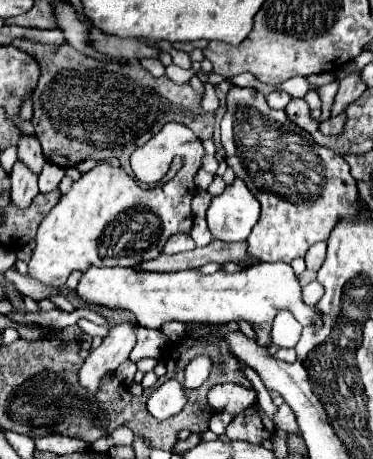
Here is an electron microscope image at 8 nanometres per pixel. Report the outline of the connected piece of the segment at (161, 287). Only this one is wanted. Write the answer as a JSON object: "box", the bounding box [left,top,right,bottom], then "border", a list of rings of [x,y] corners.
{"box":[77,263,323,331],"border":[[[259,263],[245,267],[239,273],[217,271],[213,275],[201,275],[193,269],[177,273],[151,273],[133,271],[125,267],[87,269],[77,285],[77,295],[91,307],[127,309],[135,313],[137,321],[149,329],[161,329],[169,321],[225,325],[231,321],[247,321],[249,325],[273,323],[279,311],[289,311],[303,327],[319,331],[323,327],[323,315],[315,305],[303,301],[303,291],[297,275],[287,263]]]}

